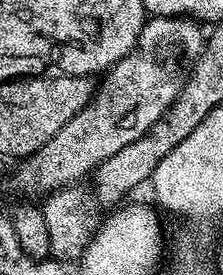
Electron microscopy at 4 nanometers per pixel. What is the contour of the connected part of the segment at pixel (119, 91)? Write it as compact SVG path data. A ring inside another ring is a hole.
M152 16L147 19L136 41L136 49L131 50L122 60L113 64L103 75L104 83L95 87L92 98L82 112L74 116L42 148L28 155L16 170L16 190L24 196L47 196L54 190L79 183L101 166L114 152L134 144L146 132L158 124L158 120L176 102L180 95L181 79L176 79L172 70L164 67L160 59L160 42L164 46L185 46L192 56L199 55L206 42L206 30L195 18L167 18Z

